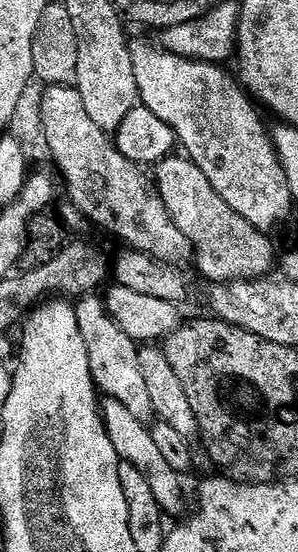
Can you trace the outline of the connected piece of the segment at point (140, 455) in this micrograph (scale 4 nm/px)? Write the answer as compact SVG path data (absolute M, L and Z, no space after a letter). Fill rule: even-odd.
M104 399L101 411L103 425L109 434L109 442L113 442L113 450L117 450L120 461L137 466L139 473L145 477L145 482L149 482L149 486L157 498L157 506L161 506L164 517L171 518L171 516L179 515L182 517L188 511L187 496L183 493L184 477L177 470L173 470L173 466L169 466L169 462L165 462L164 456L153 442L150 427L137 418L133 418L133 414L129 414L129 410L125 410L125 406L121 406L121 402L116 400Z

